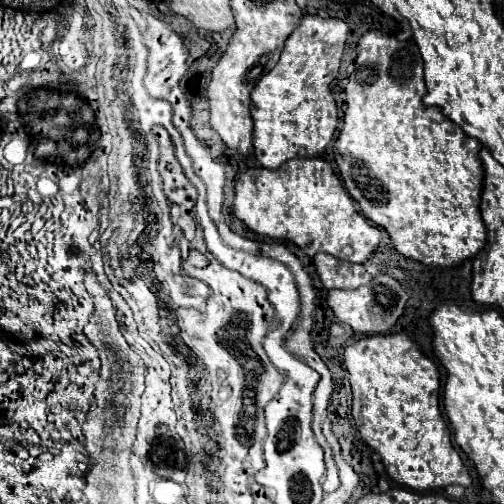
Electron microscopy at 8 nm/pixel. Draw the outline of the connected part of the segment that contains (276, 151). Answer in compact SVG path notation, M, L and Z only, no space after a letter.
M318 15L302 17L302 23L286 39L278 63L258 81L258 85L250 93L250 115L254 121L252 147L254 147L254 157L262 167L276 169L282 163L296 157L304 157L304 159L316 157L332 143L338 125L338 111L334 97L330 93L330 83L338 75L346 37L348 37L348 25L340 19L322 19Z

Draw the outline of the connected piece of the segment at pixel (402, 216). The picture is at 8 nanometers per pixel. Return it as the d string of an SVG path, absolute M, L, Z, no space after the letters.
M368 31L358 41L358 57L354 63L354 75L348 77L344 87L346 109L340 135L332 145L348 193L370 221L388 231L394 249L406 259L428 267L452 267L476 257L486 243L486 227L480 217L480 195L484 187L484 167L478 155L480 143L466 137L436 107L428 109L422 105L422 57L412 39L400 41L398 45L394 37Z

